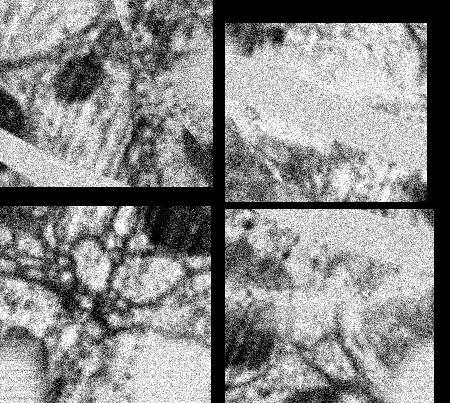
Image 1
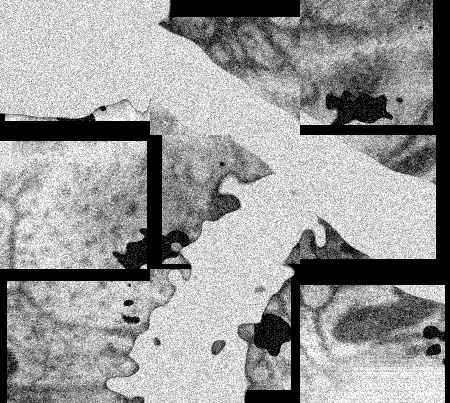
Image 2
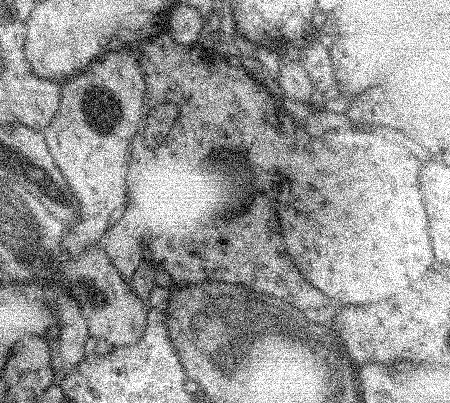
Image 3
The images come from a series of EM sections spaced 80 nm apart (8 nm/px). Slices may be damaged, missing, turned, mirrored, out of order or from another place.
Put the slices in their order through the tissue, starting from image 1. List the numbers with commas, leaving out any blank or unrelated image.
1, 3, 2

